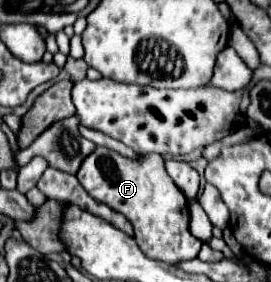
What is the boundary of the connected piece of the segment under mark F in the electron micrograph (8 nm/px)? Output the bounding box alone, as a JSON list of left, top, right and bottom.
[76,147,202,265]

